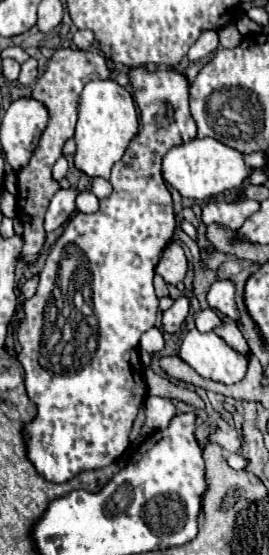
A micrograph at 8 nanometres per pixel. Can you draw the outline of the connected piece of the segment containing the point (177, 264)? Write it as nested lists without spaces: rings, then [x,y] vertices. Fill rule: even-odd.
[[[170,243],[168,249],[164,249],[164,257],[160,259],[156,273],[160,273],[164,277],[166,283],[176,285],[180,283],[180,279],[184,279],[186,275],[186,255],[184,249],[178,243]]]

